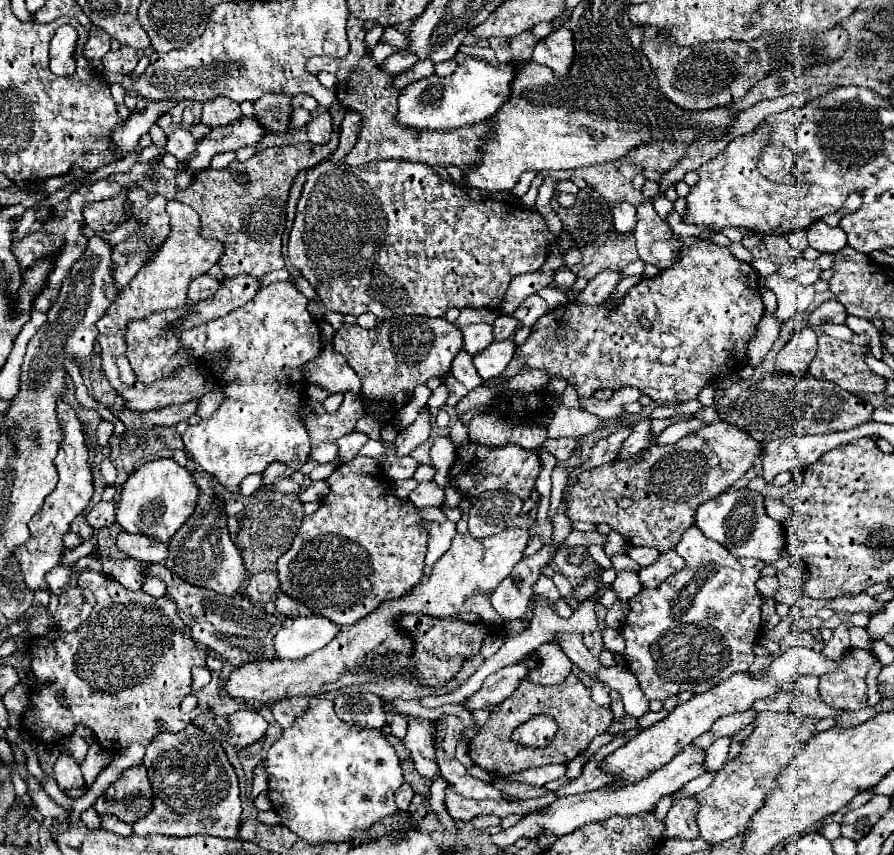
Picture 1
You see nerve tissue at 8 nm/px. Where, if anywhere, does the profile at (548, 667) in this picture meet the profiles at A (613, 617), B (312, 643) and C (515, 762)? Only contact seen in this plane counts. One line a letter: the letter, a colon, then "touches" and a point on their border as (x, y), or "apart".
A: apart
B: apart
C: touches (547, 685)

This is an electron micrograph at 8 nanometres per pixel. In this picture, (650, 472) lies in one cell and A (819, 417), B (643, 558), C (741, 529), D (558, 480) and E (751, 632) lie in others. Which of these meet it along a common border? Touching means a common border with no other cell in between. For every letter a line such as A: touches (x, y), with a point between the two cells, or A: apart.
A: touches (742, 430)
B: touches (647, 546)
C: touches (708, 501)
D: touches (563, 490)
E: touches (682, 535)

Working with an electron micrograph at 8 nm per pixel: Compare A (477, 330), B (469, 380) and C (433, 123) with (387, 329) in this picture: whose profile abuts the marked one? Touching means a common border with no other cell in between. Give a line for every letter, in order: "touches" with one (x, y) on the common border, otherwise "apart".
A: touches (462, 338)
B: touches (452, 360)
C: apart

